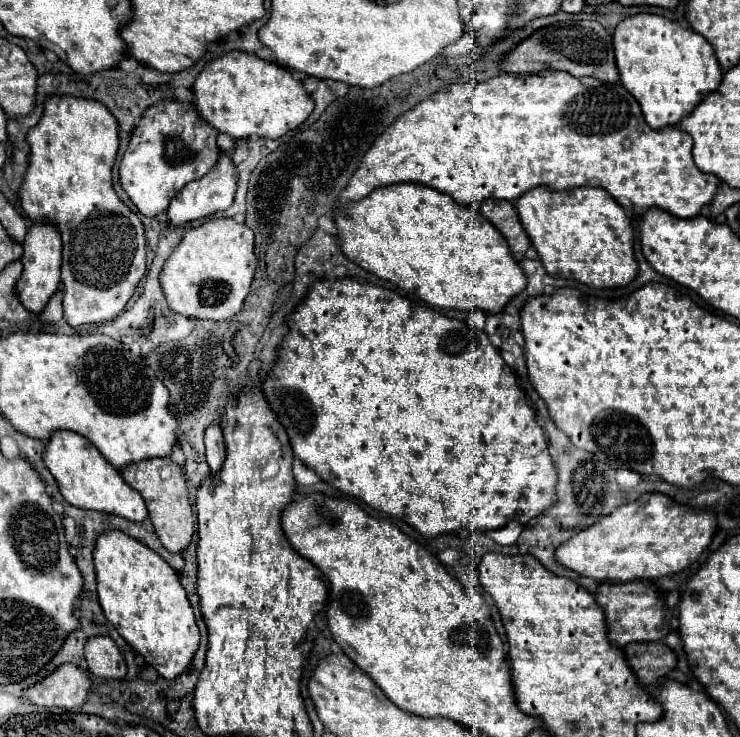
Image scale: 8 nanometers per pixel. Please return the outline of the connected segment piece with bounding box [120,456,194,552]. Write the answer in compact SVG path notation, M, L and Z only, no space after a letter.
M168 456L164 458L148 458L140 460L136 464L128 464L126 468L120 470L122 478L142 494L148 516L154 524L154 532L164 544L168 552L182 552L194 534L194 516L192 516L192 506L188 500L188 486L186 486L186 474L184 470L174 464Z

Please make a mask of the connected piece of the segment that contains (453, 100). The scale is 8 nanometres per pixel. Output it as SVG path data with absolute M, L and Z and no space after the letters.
M544 70L538 74L522 74L522 76L500 74L496 78L476 82L476 84L452 84L452 86L448 86L448 90L444 90L444 92L440 90L440 92L424 98L414 108L410 108L408 112L398 116L394 120L394 124L384 132L384 136L380 136L376 140L376 144L372 144L372 148L366 152L360 168L352 176L350 184L346 186L344 194L340 194L340 200L342 202L360 200L380 186L398 184L398 182L418 182L418 184L436 188L436 190L448 194L458 204L480 204L486 198L516 200L518 196L522 196L524 192L528 192L530 188L536 188L536 186L548 186L552 190L568 190L568 188L576 188L576 186L598 186L598 188L604 188L632 216L640 216L648 208L658 206L658 208L662 208L678 218L698 216L700 210L712 202L712 198L720 186L720 180L716 176L704 174L696 168L696 164L692 160L692 138L688 136L688 132L682 132L678 126L666 126L662 130L652 130L644 122L640 104L634 100L634 96L622 84L618 84L618 82L608 84L608 82L600 82L596 78L576 78L568 72L556 72L556 70Z

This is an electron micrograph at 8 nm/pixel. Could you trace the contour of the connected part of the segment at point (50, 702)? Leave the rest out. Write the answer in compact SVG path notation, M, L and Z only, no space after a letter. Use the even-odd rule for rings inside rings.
M62 664L46 678L24 690L24 698L36 706L58 706L78 710L92 688L90 678L76 664Z

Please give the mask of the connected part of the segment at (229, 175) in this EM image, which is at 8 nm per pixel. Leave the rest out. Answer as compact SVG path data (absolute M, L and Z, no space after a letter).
M228 152L220 154L220 160L216 164L216 168L212 168L212 172L208 172L208 176L186 184L180 194L176 194L168 206L168 218L170 224L178 226L182 222L190 222L190 220L198 220L204 216L210 216L214 212L226 210L232 202L234 202L234 194L236 194L236 184L238 184L238 172L236 172L236 164L232 162L232 156Z

